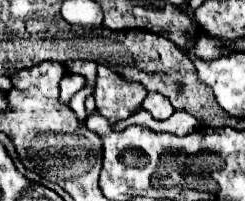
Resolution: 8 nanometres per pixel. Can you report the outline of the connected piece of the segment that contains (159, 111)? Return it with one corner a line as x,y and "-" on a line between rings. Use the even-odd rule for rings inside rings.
149,92
147,98
143,100
143,108
147,108
155,120
165,120
173,114
173,108
171,108
171,102
167,96
157,96
157,92

